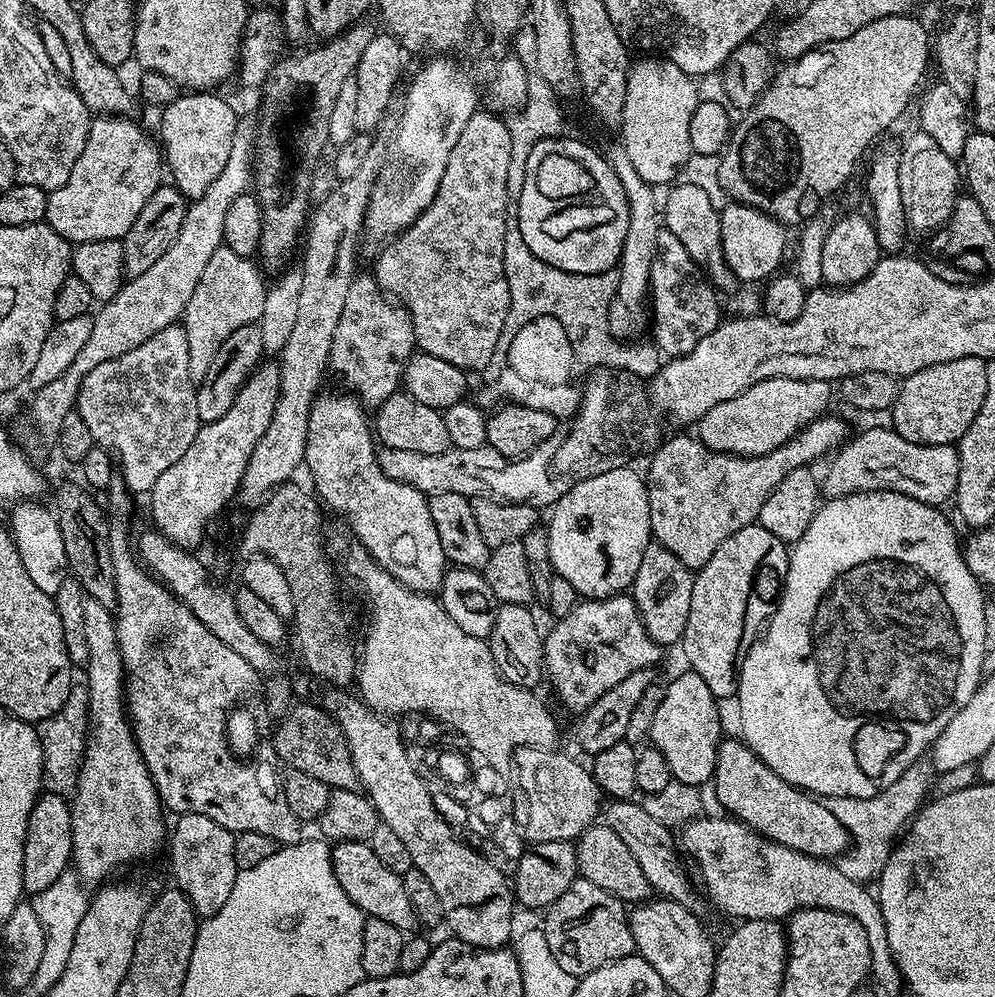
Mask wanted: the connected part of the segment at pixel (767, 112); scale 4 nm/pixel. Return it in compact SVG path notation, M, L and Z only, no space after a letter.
M905 14L903 16L887 16L886 18L878 18L874 22L870 22L866 26L862 26L862 30L857 30L854 34L850 34L850 38L842 38L838 42L826 42L822 47L810 50L805 56L801 56L800 59L795 61L795 63L793 63L791 66L785 67L788 69L785 70L784 76L782 76L782 74L777 75L769 87L765 89L761 96L754 102L752 108L750 108L748 111L745 111L743 115L740 116L740 125L737 123L735 127L731 129L731 136L728 137L727 147L724 148L722 155L720 156L721 186L724 187L727 195L731 197L731 199L737 204L751 204L753 208L759 208L761 212L767 212L769 216L776 217L776 219L785 226L791 226L791 224L800 226L804 224L805 221L809 221L813 216L820 212L820 210L825 207L826 202L824 202L824 200L830 199L831 196L834 195L835 192L838 191L848 179L851 178L852 171L854 171L856 168L856 163L858 163L859 160L864 156L864 151L866 151L867 148L870 147L871 144L874 143L875 140L878 139L879 136L882 135L883 132L886 131L887 128L890 127L891 124L894 123L904 111L907 110L908 103L910 103L912 100L912 91L914 91L916 86L919 84L920 78L923 76L924 70L927 68L928 64L930 66L930 32L928 36L927 30L924 29L914 17L915 15Z

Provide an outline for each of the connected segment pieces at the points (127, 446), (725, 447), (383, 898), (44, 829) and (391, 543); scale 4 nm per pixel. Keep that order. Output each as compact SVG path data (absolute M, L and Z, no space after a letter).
M179 323L158 330L146 338L142 346L134 346L134 350L118 358L110 358L110 362L102 362L102 366L94 366L94 370L86 374L76 395L74 411L89 427L93 445L114 453L119 475L129 493L151 493L158 477L169 466L174 466L174 462L186 454L190 442L194 442L201 425L196 401L197 387L197 381L190 374L190 350L186 347L186 334Z
M781 376L763 380L734 394L734 398L726 398L726 402L718 402L718 406L710 406L710 410L706 410L706 414L698 422L698 439L710 450L725 452L731 456L770 454L770 450L778 450L778 446L792 439L811 420L825 415L829 411L828 403L831 400L834 400L834 388L826 380L799 380Z
M342 840L333 843L331 849L332 865L338 882L342 890L346 890L350 902L354 902L354 906L364 911L365 917L382 918L382 922L390 922L390 926L405 934L417 931L418 921L414 906L410 906L410 898L406 894L403 875L390 870L390 866L382 866L371 843L363 840Z
M45 791L36 797L30 810L28 829L22 854L22 886L24 892L35 894L47 890L55 880L69 871L72 864L72 809L69 801Z
M340 392L317 395L312 402L303 463L303 467L308 468L309 474L312 475L311 487L325 509L333 508L338 515L348 516L348 524L356 535L353 536L355 541L395 580L402 582L402 586L425 594L439 593L444 581L446 561L438 530L434 530L434 518L430 518L428 496L414 490L414 486L394 482L394 478L386 478L386 474L382 474L382 466L376 457L378 444L374 439L369 417L368 420L364 417L365 409L355 395Z

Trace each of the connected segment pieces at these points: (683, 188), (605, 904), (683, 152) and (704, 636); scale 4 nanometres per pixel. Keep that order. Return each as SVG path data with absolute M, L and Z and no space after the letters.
M676 182L667 189L668 197L662 200L662 224L667 232L674 234L682 246L690 253L690 258L700 265L705 277L717 289L737 287L736 276L728 268L722 254L722 234L720 233L720 213L710 202L710 197L699 186L687 182Z
M578 878L547 909L548 917L542 921L546 934L546 943L550 945L550 954L558 958L562 970L577 978L590 974L602 966L636 952L634 934L630 934L628 925L629 909L625 901L614 894L594 886L594 882Z
M640 59L644 60L637 64L635 61L628 69L626 102L620 115L618 140L624 145L626 154L630 154L634 170L642 174L647 184L668 186L681 175L684 165L693 154L689 123L698 101L697 81L678 70L678 66L669 60Z
M757 522L730 534L730 538L714 550L710 562L695 573L682 649L688 659L687 667L696 672L718 698L737 695L744 655L754 640L748 602L756 592L756 571L760 564L768 564L768 592L772 598L779 597L788 573L789 551L789 545L774 538L770 530Z

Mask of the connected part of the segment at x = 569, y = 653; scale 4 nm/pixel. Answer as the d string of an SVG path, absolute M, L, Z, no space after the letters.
M631 595L607 596L605 600L581 599L565 616L555 621L552 633L544 636L544 671L552 679L560 700L573 714L584 712L598 697L614 686L624 684L627 676L648 668L660 660L661 645L646 634L646 626Z

